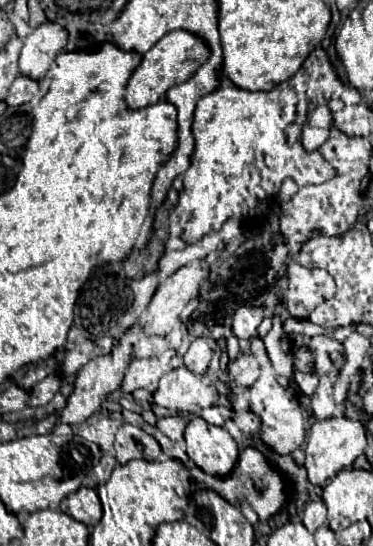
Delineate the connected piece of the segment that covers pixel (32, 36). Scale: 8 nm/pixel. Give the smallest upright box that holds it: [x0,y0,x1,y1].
[20,23,66,81]

